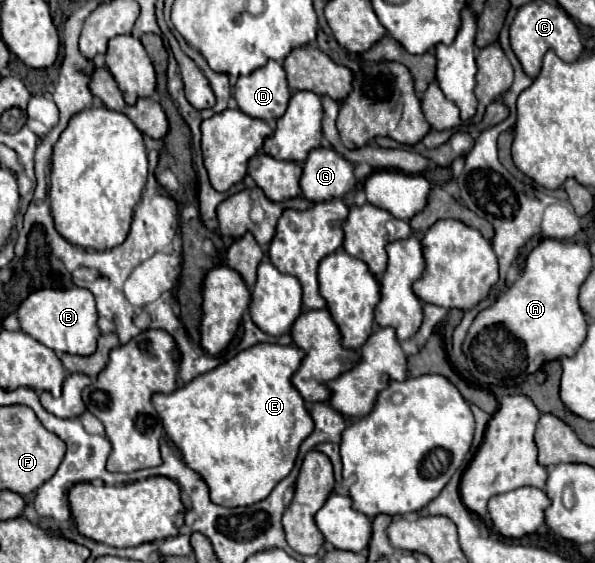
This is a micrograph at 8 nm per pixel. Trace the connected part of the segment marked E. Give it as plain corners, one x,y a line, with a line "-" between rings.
258,343
240,351
216,369
194,377
182,389
156,393
152,397
152,405
162,419
166,435
182,451
184,463
208,483
212,503
222,507
240,507
266,499
276,483
282,481
294,467
300,443
314,429
314,421
304,407
304,399
290,381
300,367
302,357
304,351
294,345
284,347

